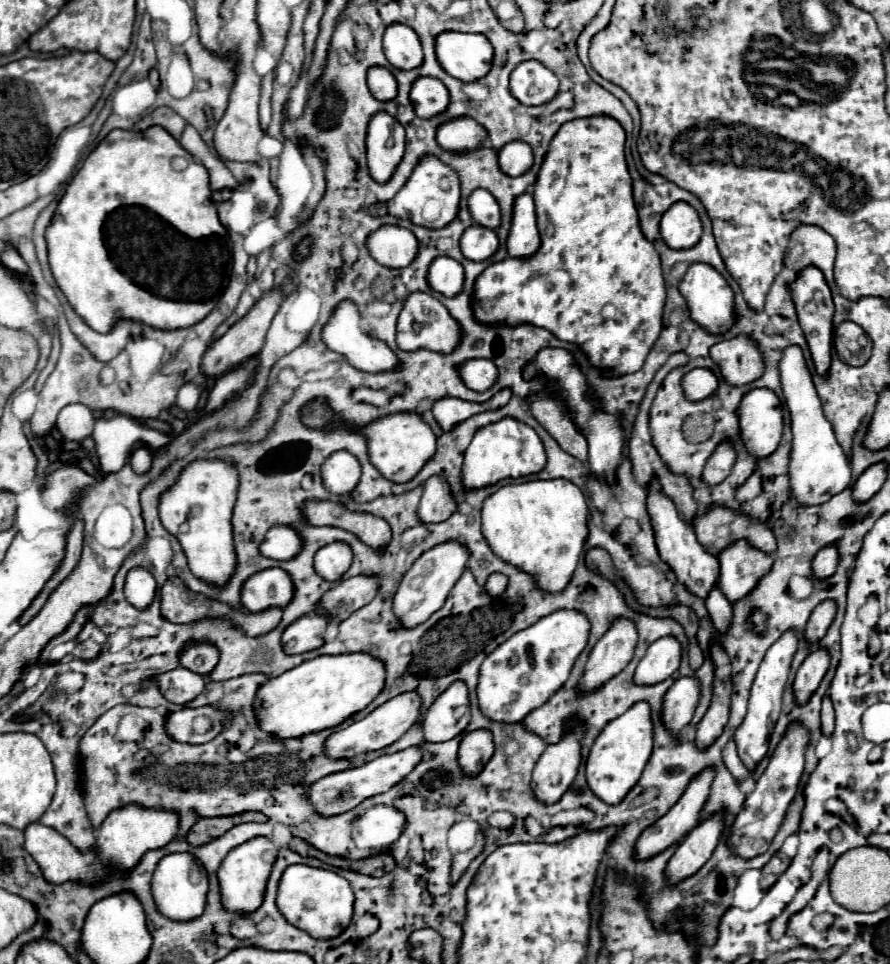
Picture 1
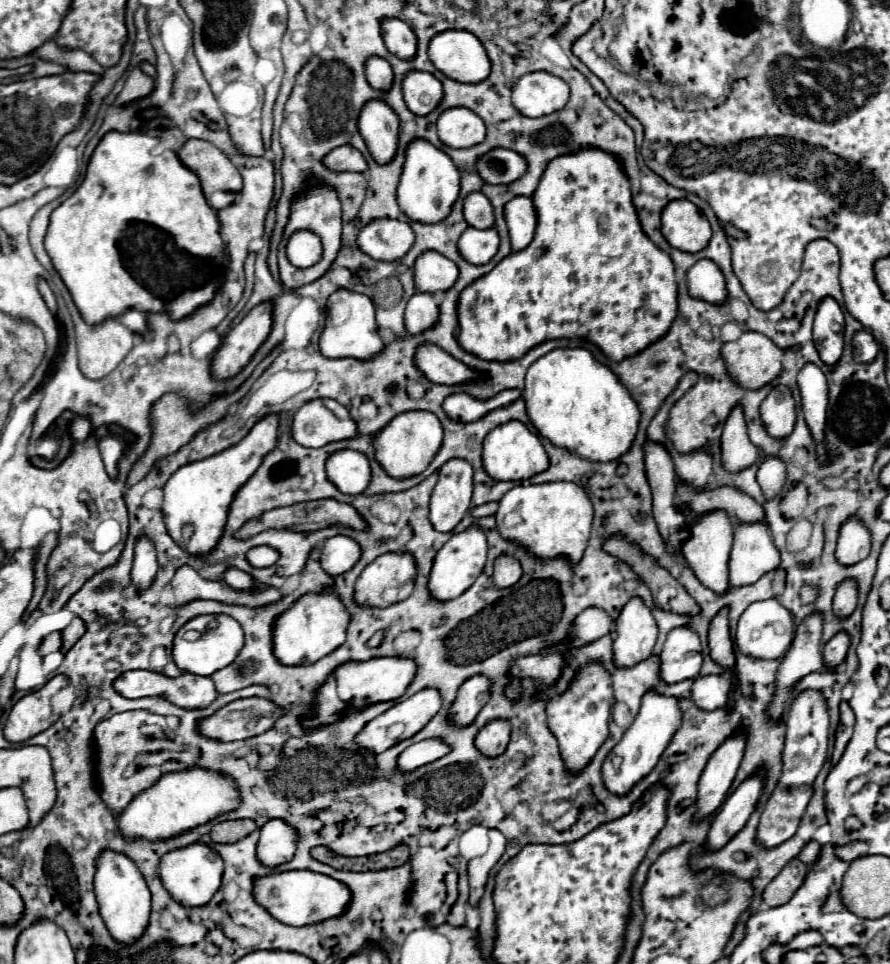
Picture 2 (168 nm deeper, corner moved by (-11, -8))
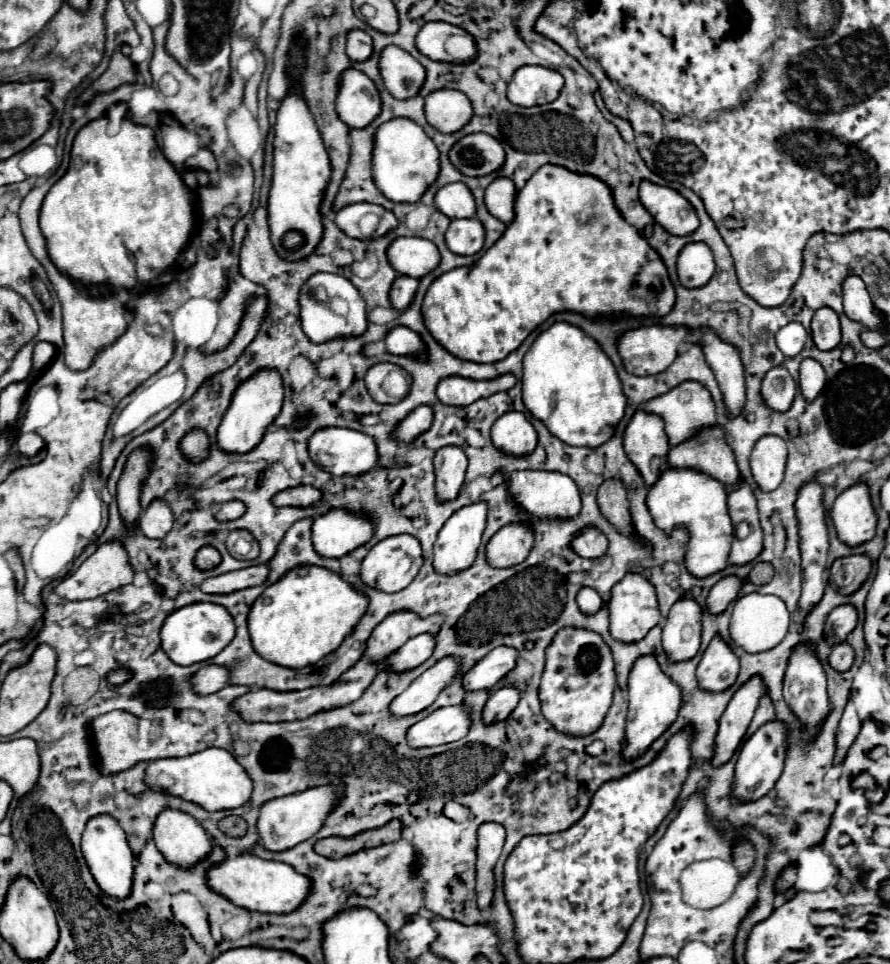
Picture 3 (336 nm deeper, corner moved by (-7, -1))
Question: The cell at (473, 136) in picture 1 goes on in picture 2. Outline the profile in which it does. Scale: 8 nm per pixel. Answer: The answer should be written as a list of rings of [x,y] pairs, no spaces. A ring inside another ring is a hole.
[[[453,107],[441,113],[437,121],[439,139],[453,149],[467,149],[485,141],[485,123],[465,107]]]

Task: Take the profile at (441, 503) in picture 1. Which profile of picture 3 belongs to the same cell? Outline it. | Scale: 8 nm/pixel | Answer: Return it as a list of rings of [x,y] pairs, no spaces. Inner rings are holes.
[[[445,446],[435,452],[435,490],[439,500],[457,498],[463,488],[467,470],[467,456],[459,446]]]

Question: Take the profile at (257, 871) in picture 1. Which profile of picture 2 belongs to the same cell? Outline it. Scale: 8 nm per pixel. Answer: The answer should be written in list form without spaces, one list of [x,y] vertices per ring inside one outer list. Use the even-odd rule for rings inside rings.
[[[271,819],[261,827],[261,839],[257,845],[257,859],[265,867],[277,867],[287,863],[295,853],[297,831],[281,819]]]

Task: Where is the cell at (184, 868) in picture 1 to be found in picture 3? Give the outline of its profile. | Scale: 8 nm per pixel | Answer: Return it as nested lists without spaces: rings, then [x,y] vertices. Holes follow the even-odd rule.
[[[165,808],[153,824],[153,842],[171,864],[181,868],[195,866],[211,852],[211,838],[205,828],[185,812]]]

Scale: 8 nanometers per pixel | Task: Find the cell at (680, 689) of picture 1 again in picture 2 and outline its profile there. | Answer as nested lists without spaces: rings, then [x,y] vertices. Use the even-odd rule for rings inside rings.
[[[725,675],[697,677],[691,687],[693,703],[703,711],[715,711],[717,707],[725,707],[731,693],[731,681],[733,679]]]

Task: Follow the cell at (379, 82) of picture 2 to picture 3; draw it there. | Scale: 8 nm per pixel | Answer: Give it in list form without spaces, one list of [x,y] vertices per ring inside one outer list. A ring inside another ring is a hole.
[[[355,28],[353,32],[347,32],[347,56],[355,62],[363,62],[371,56],[373,44],[371,36],[365,30]]]

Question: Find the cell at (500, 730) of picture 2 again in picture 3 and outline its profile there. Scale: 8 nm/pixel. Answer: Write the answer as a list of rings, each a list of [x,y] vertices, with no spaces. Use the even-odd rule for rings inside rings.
[[[505,686],[497,692],[491,694],[489,702],[485,704],[485,710],[483,710],[483,720],[487,724],[493,724],[497,720],[505,720],[513,708],[517,706],[519,702],[519,690],[517,688],[511,688],[511,686]]]

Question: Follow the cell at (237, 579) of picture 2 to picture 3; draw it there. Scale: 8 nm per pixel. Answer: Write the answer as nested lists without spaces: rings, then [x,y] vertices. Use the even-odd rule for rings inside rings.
[[[203,546],[195,554],[195,566],[199,570],[213,570],[221,562],[221,554],[213,546]]]

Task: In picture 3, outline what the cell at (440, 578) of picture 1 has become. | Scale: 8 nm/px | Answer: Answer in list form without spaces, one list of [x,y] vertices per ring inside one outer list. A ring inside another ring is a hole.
[[[475,502],[475,504],[463,506],[451,514],[451,518],[439,530],[439,538],[437,538],[435,552],[433,552],[435,554],[433,566],[439,574],[455,574],[455,572],[465,570],[473,564],[475,554],[481,544],[481,534],[485,530],[485,518],[487,518],[487,504],[485,502]]]

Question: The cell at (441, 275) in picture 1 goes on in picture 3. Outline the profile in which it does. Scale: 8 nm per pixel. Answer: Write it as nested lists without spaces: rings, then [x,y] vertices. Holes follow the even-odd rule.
[[[401,236],[389,244],[387,260],[397,274],[421,278],[439,264],[441,256],[431,240],[419,236]]]

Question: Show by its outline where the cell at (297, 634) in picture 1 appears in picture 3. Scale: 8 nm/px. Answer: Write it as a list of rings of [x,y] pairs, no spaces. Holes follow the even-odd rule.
[[[309,564],[297,566],[267,586],[253,602],[247,616],[253,650],[265,660],[285,668],[297,670],[311,666],[327,656],[327,652],[339,648],[363,618],[367,606],[369,598],[357,592],[337,572]]]

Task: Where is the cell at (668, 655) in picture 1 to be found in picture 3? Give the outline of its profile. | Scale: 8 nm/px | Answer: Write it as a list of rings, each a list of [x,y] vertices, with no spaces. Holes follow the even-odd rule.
[[[681,598],[673,604],[663,626],[663,648],[673,662],[689,660],[701,644],[703,610],[693,598]]]

